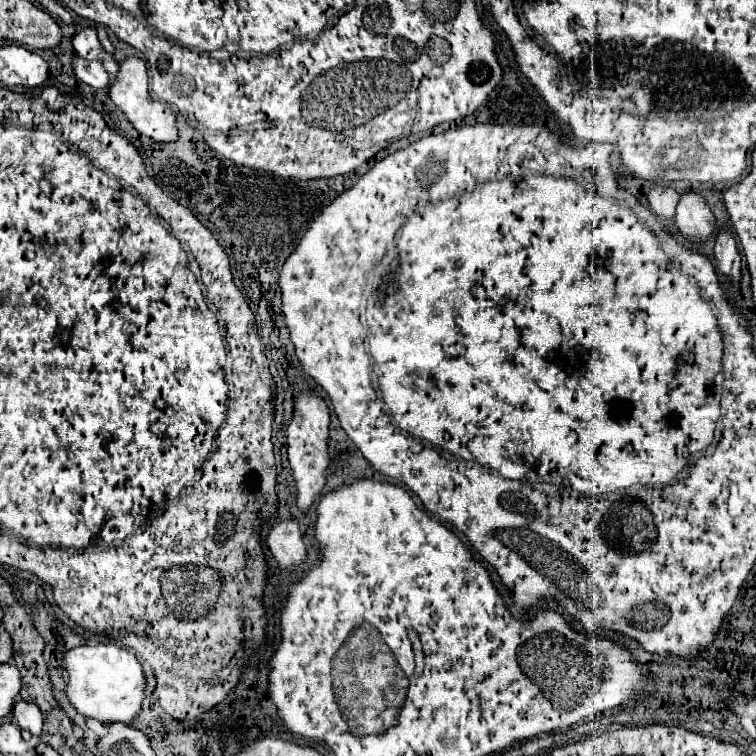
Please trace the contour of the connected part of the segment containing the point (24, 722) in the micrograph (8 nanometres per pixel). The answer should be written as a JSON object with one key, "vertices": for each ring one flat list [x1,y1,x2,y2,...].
{"vertices":[[19,699,15,703,13,717,15,717,17,727,27,729,31,735,41,735,41,731,43,731,43,713,39,711,39,707,35,707,35,703,27,703,27,701]]}

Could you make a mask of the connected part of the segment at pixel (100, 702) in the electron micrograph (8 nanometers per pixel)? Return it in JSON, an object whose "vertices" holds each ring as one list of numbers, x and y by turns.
{"vertices":[[113,643,81,645,65,653,65,679,67,697,73,707,91,719,101,723,123,723,133,725,141,713,141,705,147,697,147,679,139,659]]}

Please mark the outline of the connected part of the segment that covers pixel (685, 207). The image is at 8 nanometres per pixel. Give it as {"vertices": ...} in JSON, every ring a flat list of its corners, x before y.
{"vertices":[[687,191,679,197,675,211,675,225,683,237,693,239,709,239,715,233,715,217,705,203,703,195,695,191]]}

